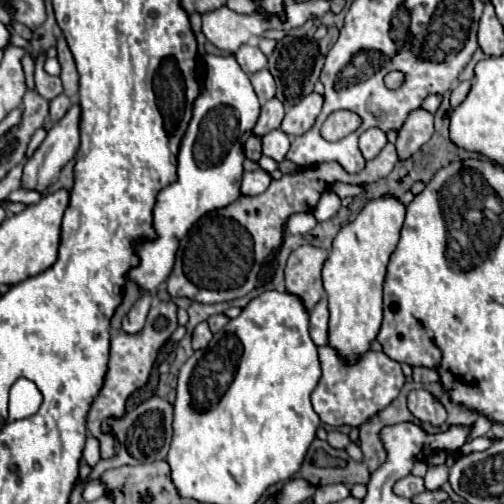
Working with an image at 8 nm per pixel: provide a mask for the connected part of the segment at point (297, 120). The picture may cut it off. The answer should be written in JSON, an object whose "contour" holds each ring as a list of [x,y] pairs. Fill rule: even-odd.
{"contour":[[[310,93],[306,95],[298,105],[294,105],[286,115],[284,115],[284,121],[282,121],[282,131],[290,137],[296,137],[296,135],[304,135],[312,123],[316,121],[320,109],[322,109],[322,103],[324,103],[324,97],[318,95],[318,93]]]}

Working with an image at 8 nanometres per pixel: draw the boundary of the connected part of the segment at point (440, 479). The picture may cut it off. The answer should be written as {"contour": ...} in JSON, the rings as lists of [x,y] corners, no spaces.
{"contour":[[[430,465],[428,467],[428,473],[424,477],[424,483],[426,483],[426,489],[430,491],[436,491],[440,489],[442,483],[448,481],[448,467],[446,465]]]}

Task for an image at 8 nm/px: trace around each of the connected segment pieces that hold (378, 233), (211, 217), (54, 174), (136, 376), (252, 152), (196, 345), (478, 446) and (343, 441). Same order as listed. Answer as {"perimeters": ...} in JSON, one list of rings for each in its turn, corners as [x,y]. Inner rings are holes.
{"perimeters":[[[[390,193],[368,201],[358,217],[338,231],[324,263],[322,279],[330,309],[328,345],[348,361],[356,361],[366,353],[378,335],[382,323],[382,283],[388,259],[400,239],[404,213],[406,205]]],[[[386,143],[386,147],[374,159],[366,161],[366,169],[360,173],[350,175],[340,167],[340,163],[318,163],[306,169],[298,169],[292,175],[282,175],[282,179],[274,179],[270,187],[256,195],[240,195],[234,203],[210,211],[200,217],[186,237],[180,241],[176,253],[176,265],[168,277],[168,295],[170,297],[188,297],[196,303],[224,303],[238,297],[244,297],[256,287],[258,273],[262,265],[274,261],[280,251],[284,225],[290,215],[312,211],[324,191],[328,191],[336,181],[368,185],[382,177],[386,177],[398,161],[398,153],[394,143]],[[250,237],[252,237],[252,251],[250,255]]],[[[72,105],[70,111],[54,123],[42,145],[24,165],[24,187],[44,191],[58,179],[60,169],[76,155],[80,147],[80,105]]],[[[162,301],[158,307],[152,307],[146,319],[146,325],[140,333],[124,333],[118,331],[116,335],[110,337],[110,361],[108,361],[108,371],[104,377],[104,385],[100,389],[100,393],[96,395],[88,417],[86,417],[86,429],[88,435],[100,441],[100,457],[108,459],[114,455],[114,437],[106,435],[102,431],[102,421],[108,417],[122,417],[124,415],[124,405],[126,399],[142,385],[146,385],[152,365],[156,361],[156,355],[160,351],[160,347],[168,341],[168,337],[174,333],[174,329],[178,327],[176,323],[176,305],[172,301]]],[[[250,135],[248,141],[244,143],[244,155],[250,159],[250,161],[258,161],[260,155],[262,155],[262,149],[260,149],[260,137],[256,135]]],[[[200,323],[200,325],[194,329],[194,333],[192,333],[192,349],[198,351],[198,349],[208,347],[210,339],[212,339],[212,333],[210,333],[208,325],[206,325],[206,323]]],[[[478,437],[478,439],[470,441],[470,443],[466,443],[466,445],[464,445],[460,451],[462,451],[462,453],[472,453],[472,451],[486,451],[490,445],[492,445],[492,441],[490,441],[490,439],[486,439],[486,437]]],[[[330,431],[330,433],[328,433],[328,443],[330,443],[330,447],[334,447],[334,449],[344,449],[344,447],[350,443],[350,439],[348,439],[348,435],[344,435],[344,433]]]]}

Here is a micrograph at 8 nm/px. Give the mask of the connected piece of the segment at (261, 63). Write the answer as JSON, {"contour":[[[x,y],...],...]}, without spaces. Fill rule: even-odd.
{"contour":[[[242,45],[236,53],[234,53],[238,65],[246,71],[246,73],[256,73],[260,69],[266,67],[268,59],[266,55],[256,47],[256,45]]]}

